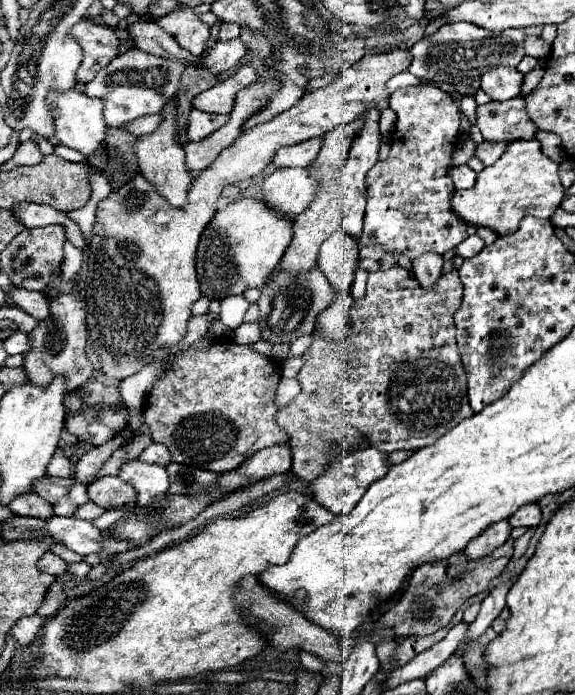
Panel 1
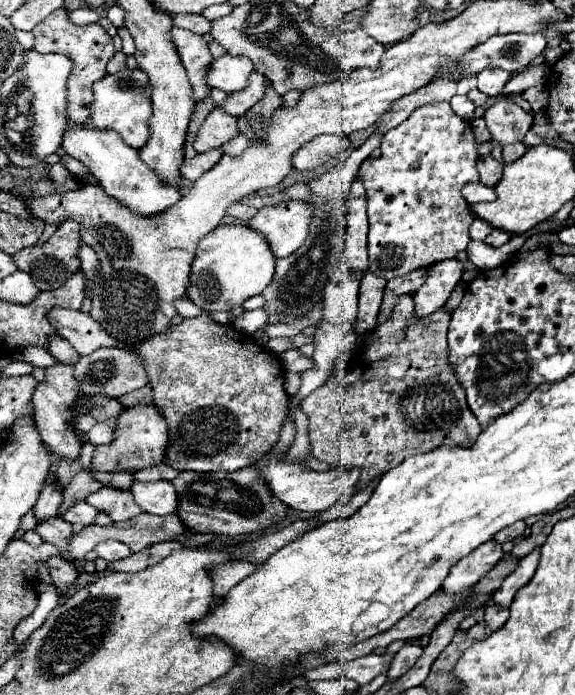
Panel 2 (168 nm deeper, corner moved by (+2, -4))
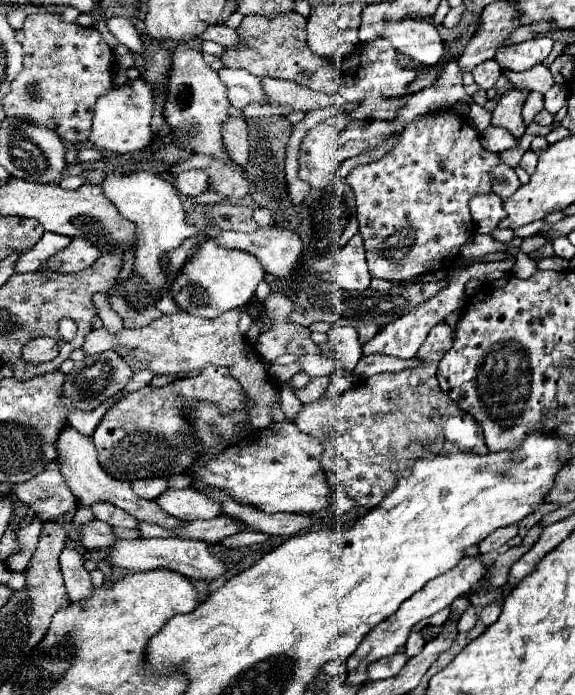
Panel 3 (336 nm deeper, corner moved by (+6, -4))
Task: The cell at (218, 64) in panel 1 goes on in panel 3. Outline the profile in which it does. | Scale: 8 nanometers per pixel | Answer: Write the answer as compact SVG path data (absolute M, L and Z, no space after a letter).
M222 67L218 71L220 79L228 87L228 99L236 109L242 109L248 103L258 103L264 99L260 79L244 69L228 69Z

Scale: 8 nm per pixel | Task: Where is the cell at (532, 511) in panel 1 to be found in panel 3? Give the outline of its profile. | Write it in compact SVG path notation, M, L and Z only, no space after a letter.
M512 525L512 527L502 527L502 529L496 529L492 535L488 535L488 539L484 539L480 543L480 551L482 553L490 553L490 551L496 551L500 549L504 543L508 543L512 537L518 535L518 525Z

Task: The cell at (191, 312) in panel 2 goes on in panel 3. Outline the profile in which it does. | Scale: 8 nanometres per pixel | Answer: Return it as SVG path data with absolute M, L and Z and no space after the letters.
M168 293L168 295L164 295L164 297L156 303L156 309L160 309L162 313L180 313L180 307L178 307L178 303L174 303L174 301L172 301L170 293Z

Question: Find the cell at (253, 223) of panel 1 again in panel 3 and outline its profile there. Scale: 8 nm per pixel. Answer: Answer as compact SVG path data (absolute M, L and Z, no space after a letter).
M206 239L192 259L182 267L174 283L170 285L170 293L176 303L190 315L198 315L204 319L216 319L224 311L238 309L250 303L258 283L266 277L266 271L260 267L260 261L246 251L228 251L218 247L216 239Z

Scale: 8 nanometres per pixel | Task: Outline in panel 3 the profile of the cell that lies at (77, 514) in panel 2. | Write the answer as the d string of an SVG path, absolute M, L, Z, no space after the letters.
M92 519L88 525L80 525L80 545L86 549L108 549L114 539L112 527L104 521Z

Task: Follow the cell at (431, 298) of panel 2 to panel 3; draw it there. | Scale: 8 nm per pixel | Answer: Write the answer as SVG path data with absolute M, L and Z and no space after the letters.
M514 257L506 259L506 261L492 261L492 263L474 263L474 265L468 265L468 267L452 267L444 279L452 279L452 283L448 283L448 287L444 287L444 291L440 291L440 295L434 295L432 299L428 299L428 303L420 303L420 307L414 307L408 315L404 315L402 319L396 319L392 323L388 323L388 327L382 327L370 341L366 341L362 345L362 355L368 357L368 355L392 355L392 357L400 357L400 359L412 359L416 355L416 351L420 349L422 341L426 339L428 331L444 321L444 317L452 311L458 311L462 309L464 305L464 285L468 279L476 277L480 281L492 281L492 279L498 279L498 277L504 277L510 273L514 265Z

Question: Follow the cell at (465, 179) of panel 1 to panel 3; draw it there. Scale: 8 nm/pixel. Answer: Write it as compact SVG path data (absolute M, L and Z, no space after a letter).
M492 193L492 195L474 195L470 203L470 213L476 223L478 233L490 233L500 219L506 215L502 209L502 199Z

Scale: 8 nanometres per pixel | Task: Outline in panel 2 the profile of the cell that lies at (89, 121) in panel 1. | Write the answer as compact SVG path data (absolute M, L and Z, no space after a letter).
M70 127L64 133L62 147L66 153L78 161L82 161L90 173L98 179L98 183L106 189L110 197L114 197L118 203L128 207L138 217L152 217L158 213L164 213L168 207L178 203L180 189L168 187L138 155L138 149L128 147L116 131L96 131L88 127Z

